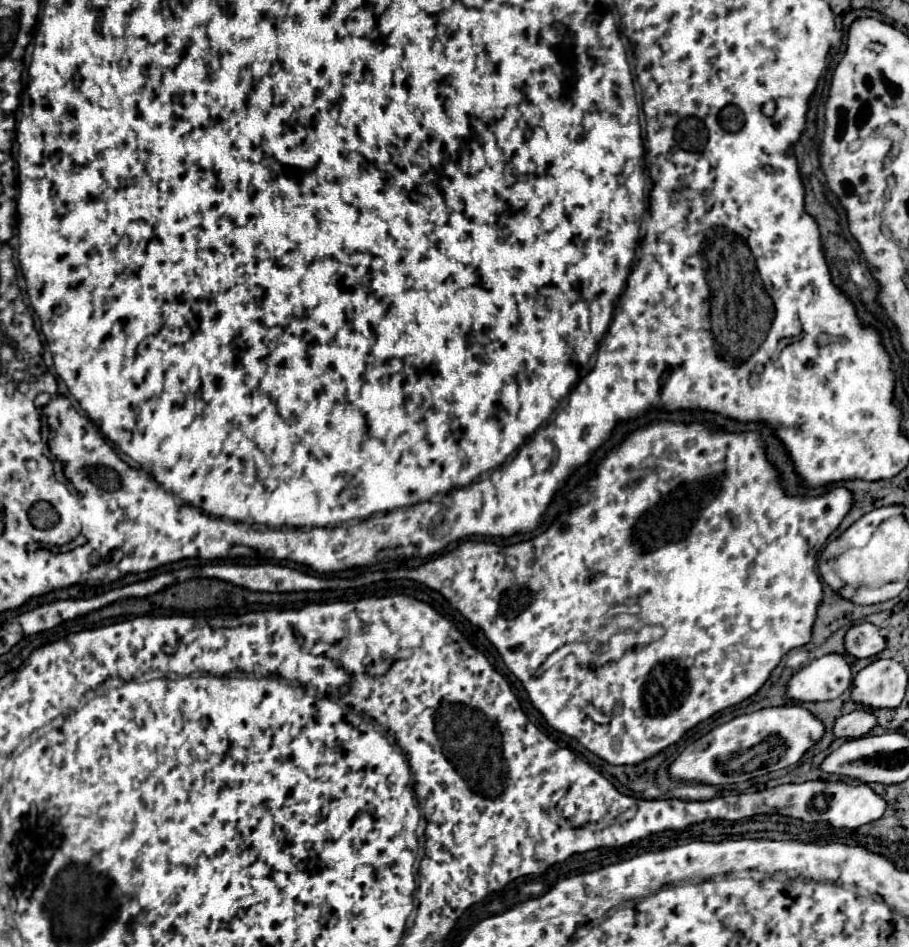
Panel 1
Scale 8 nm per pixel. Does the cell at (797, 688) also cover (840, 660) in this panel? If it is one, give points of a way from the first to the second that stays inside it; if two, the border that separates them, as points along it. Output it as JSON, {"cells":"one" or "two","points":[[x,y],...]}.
{"cells":"one","points":[[799,690]]}

